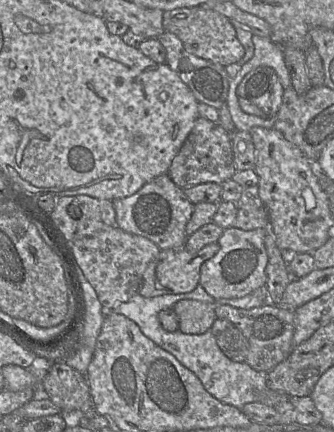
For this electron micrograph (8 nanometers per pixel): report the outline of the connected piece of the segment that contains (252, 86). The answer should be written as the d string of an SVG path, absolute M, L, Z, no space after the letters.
M259 67L245 75L236 95L245 113L268 118L276 116L283 90L278 76L271 68Z

